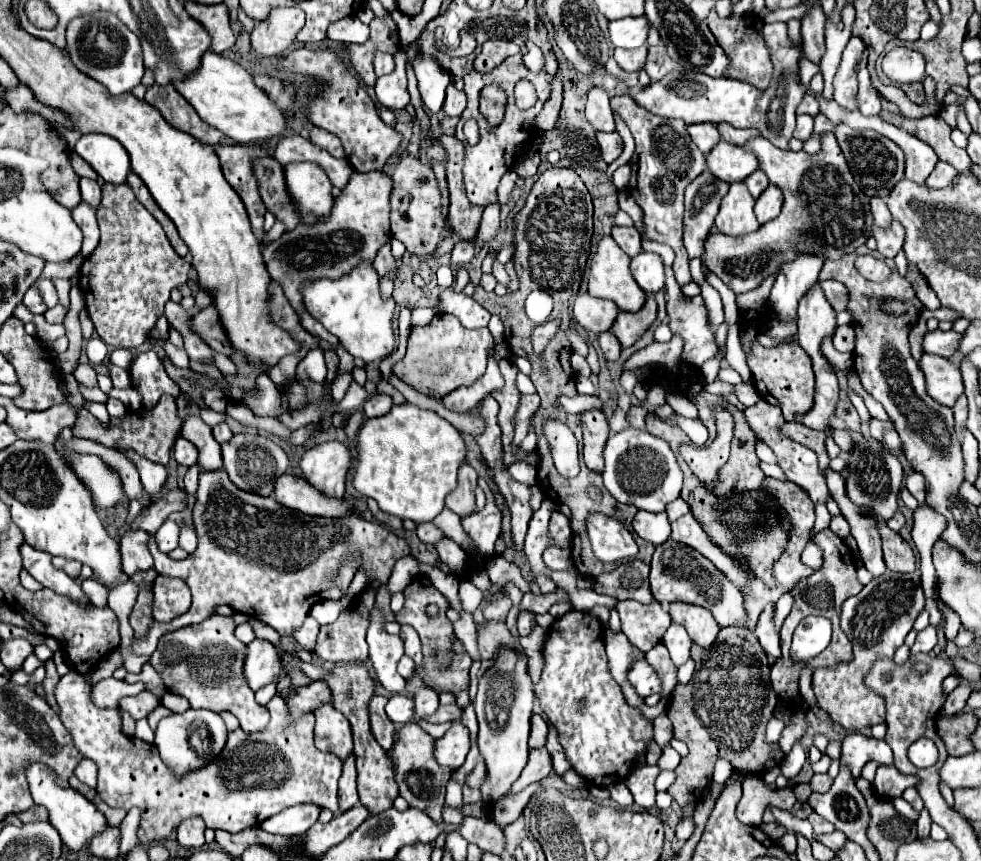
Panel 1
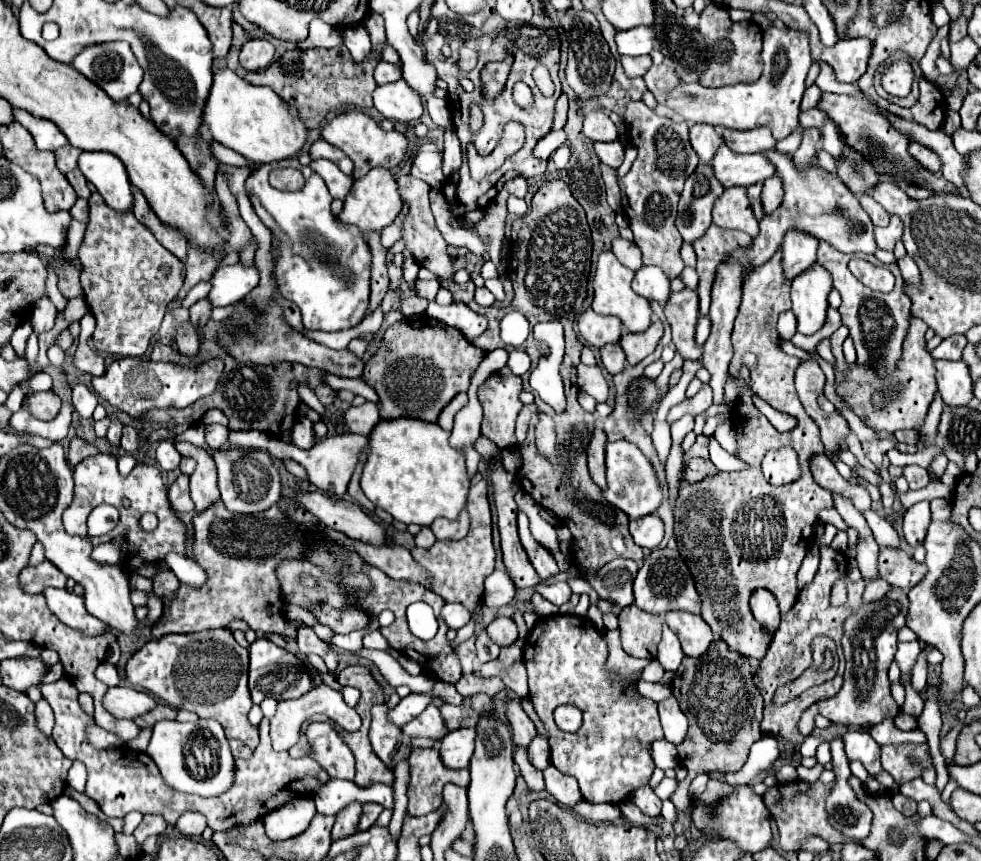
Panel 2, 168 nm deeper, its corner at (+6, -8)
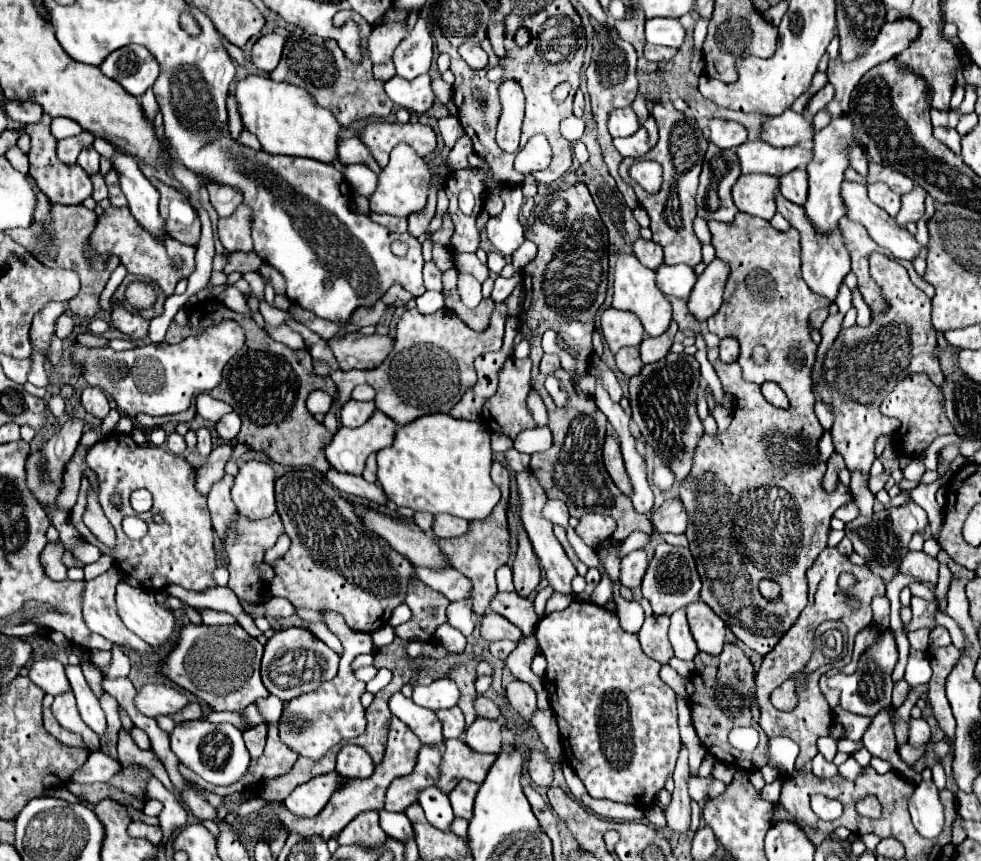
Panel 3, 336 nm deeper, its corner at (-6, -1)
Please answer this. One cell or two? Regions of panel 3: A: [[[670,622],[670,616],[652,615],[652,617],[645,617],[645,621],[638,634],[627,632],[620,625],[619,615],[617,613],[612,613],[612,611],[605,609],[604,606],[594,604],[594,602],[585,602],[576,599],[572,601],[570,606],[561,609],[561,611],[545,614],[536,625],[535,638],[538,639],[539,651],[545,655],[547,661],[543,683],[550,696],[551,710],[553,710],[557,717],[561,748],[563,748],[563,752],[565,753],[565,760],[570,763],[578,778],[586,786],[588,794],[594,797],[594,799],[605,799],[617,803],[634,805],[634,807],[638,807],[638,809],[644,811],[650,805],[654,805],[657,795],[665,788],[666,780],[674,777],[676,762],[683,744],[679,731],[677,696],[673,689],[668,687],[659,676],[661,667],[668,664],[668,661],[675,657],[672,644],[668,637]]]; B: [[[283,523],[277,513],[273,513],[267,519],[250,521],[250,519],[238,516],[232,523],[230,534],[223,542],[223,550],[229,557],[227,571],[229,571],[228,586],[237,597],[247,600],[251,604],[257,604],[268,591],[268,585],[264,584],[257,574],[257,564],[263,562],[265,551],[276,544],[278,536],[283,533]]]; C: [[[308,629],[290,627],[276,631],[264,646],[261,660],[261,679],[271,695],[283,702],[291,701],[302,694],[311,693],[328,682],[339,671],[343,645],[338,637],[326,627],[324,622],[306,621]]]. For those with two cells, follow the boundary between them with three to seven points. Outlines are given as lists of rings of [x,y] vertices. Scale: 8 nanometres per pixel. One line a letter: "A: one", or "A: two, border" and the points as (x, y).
A: two, border (638, 634), (637, 637), (641, 650), (662, 665)
B: one
C: two, border (307, 629), (324, 642), (340, 656)

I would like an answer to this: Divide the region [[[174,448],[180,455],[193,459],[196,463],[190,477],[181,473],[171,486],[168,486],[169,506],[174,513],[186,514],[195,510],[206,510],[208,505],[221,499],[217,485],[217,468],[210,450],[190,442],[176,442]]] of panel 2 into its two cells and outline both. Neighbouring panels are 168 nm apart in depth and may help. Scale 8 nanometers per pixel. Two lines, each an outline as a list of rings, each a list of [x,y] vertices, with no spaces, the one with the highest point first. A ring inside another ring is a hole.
[[[176,442],[174,448],[180,455],[193,459],[196,463],[194,473],[189,477],[189,489],[195,504],[195,511],[206,510],[208,505],[221,499],[217,485],[217,468],[210,450],[190,442]]]
[[[181,473],[171,486],[168,486],[169,506],[174,513],[186,514],[195,510],[189,489],[189,477]]]

